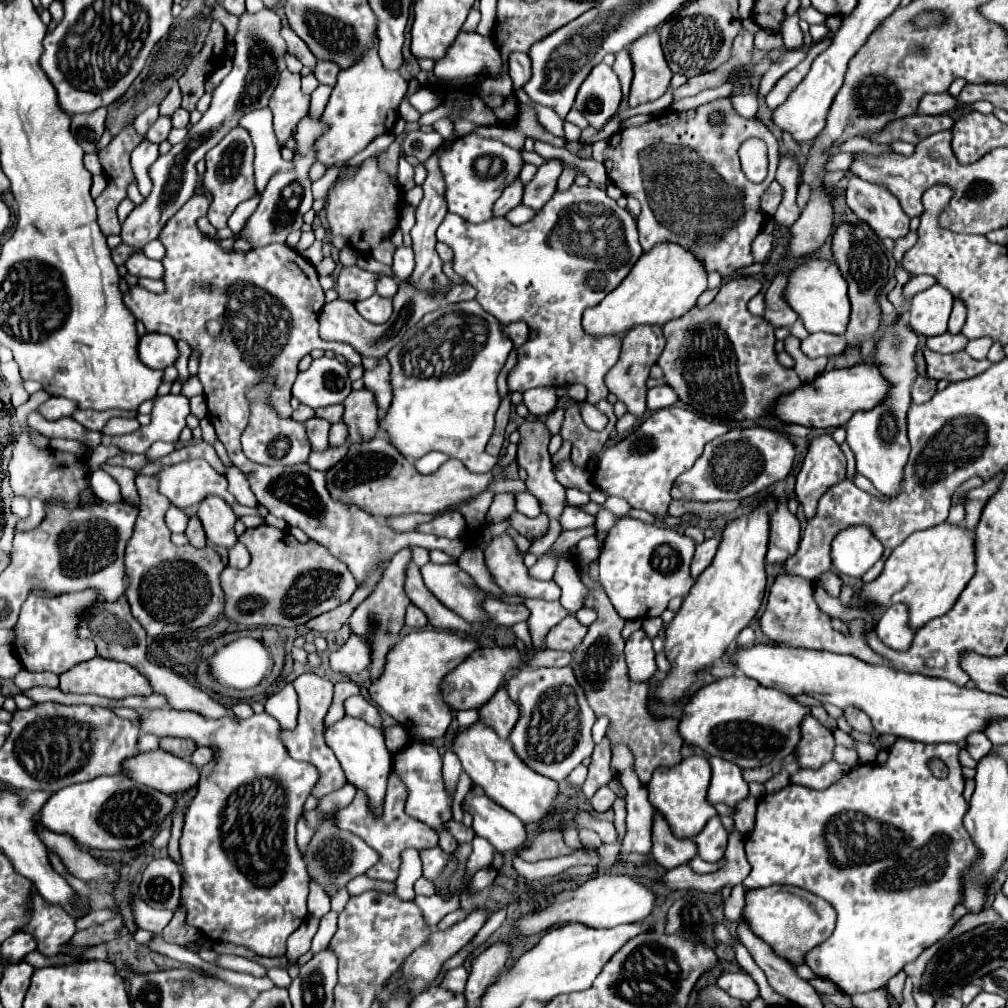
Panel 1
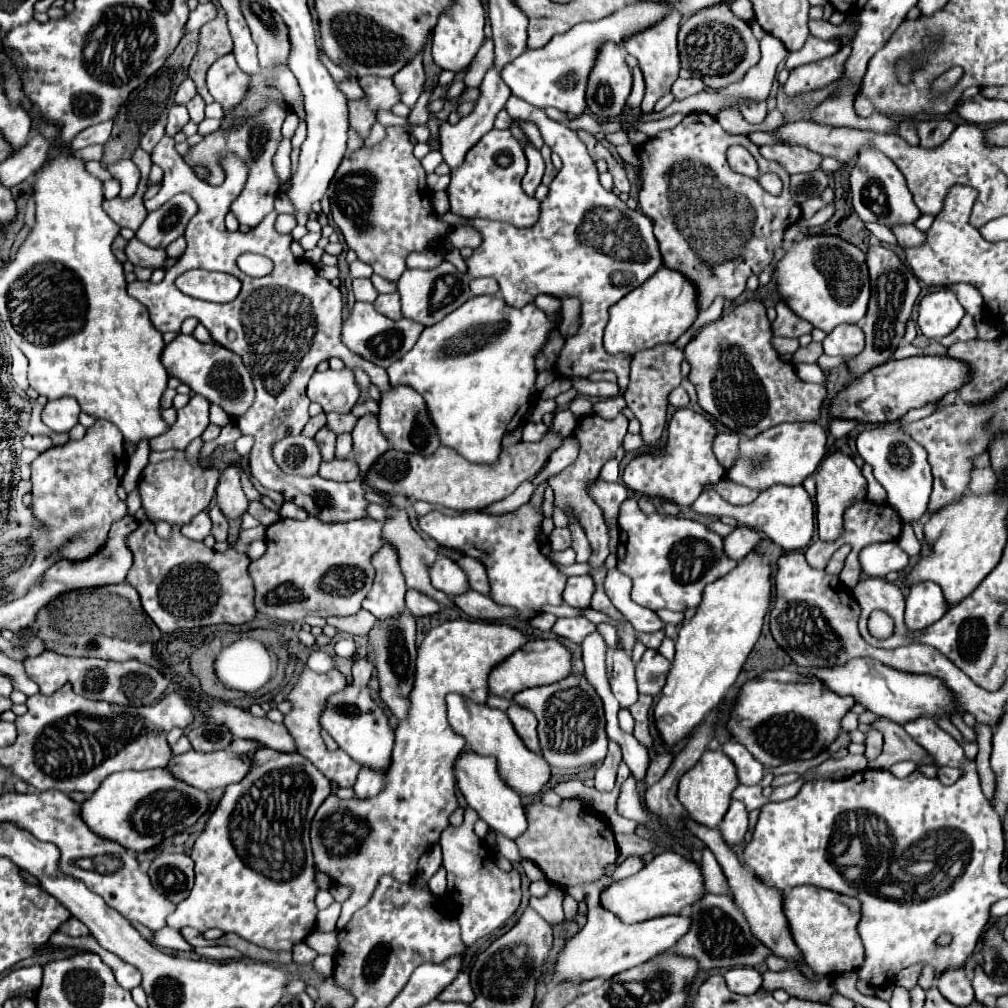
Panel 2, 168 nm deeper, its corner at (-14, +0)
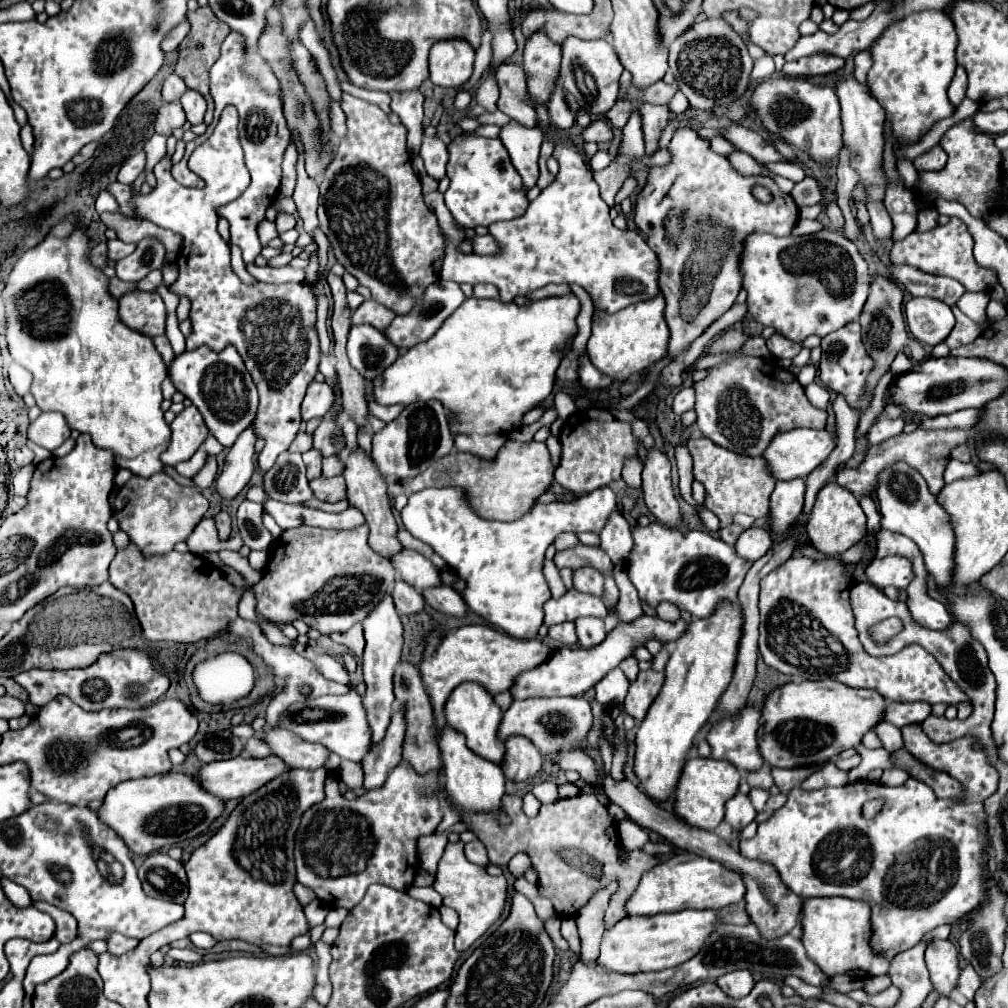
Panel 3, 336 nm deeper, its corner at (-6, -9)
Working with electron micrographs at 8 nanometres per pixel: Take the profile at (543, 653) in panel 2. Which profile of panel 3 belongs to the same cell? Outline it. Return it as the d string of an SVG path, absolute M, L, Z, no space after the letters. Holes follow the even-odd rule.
M642 615L630 623L618 623L618 627L614 627L606 639L602 643L598 643L596 647L590 649L560 649L556 651L546 663L542 663L540 667L522 673L516 683L512 685L510 693L514 699L528 699L528 697L580 697L582 693L586 693L590 687L594 687L598 681L602 681L612 669L616 669L626 657L632 657L634 651L638 647L644 647L650 639L658 639L660 643L674 643L676 639L682 637L682 633L686 631L688 623L680 617L678 621L670 623L660 619L658 615Z

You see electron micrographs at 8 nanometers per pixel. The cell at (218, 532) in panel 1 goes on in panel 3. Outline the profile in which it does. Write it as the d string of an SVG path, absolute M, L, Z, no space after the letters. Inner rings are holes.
M250 425L246 431L242 431L236 439L236 443L230 447L224 463L224 471L216 479L216 491L224 499L234 499L250 481L256 465L254 465L254 443L256 443L254 427Z

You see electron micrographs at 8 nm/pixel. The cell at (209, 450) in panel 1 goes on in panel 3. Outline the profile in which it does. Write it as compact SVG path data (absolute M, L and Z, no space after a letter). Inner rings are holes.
M244 499L238 507L238 531L250 549L270 549L274 537L262 525L262 505Z

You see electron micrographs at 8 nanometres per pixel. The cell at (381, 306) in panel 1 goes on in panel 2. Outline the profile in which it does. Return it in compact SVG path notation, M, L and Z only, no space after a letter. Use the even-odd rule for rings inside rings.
M396 292L392 294L380 294L376 300L374 300L374 308L384 314L386 318L392 318L392 320L400 320L402 318L402 308L400 308L400 298Z

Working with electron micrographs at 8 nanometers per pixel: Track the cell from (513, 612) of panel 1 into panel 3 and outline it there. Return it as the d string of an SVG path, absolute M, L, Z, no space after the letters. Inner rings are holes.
M438 585L438 587L430 587L426 591L422 591L422 597L426 599L426 603L430 603L434 609L446 613L446 615L454 615L454 617L462 617L466 613L466 603L462 599L460 593L456 593L452 587L448 585Z

